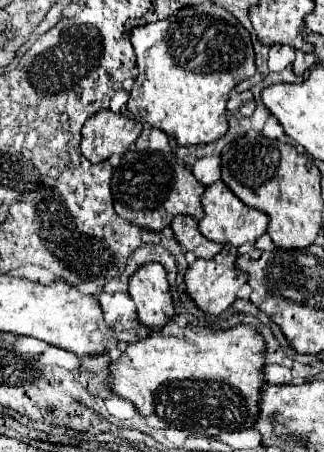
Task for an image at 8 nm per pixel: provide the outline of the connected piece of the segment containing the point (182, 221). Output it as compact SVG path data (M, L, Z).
M176 216L170 224L170 228L176 234L176 240L182 244L184 250L192 252L196 258L214 258L224 244L212 242L208 238L204 238L198 230L198 220L190 218L190 216Z

